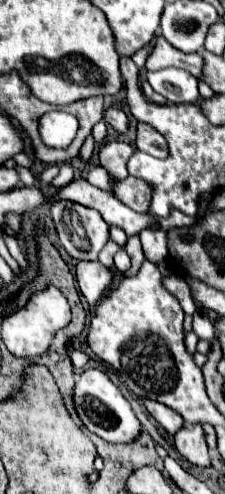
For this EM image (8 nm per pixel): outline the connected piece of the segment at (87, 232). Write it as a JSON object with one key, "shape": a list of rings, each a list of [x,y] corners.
{"shape":[[[56,201],[50,207],[50,215],[64,249],[78,261],[94,261],[110,237],[102,215],[84,205]]]}

